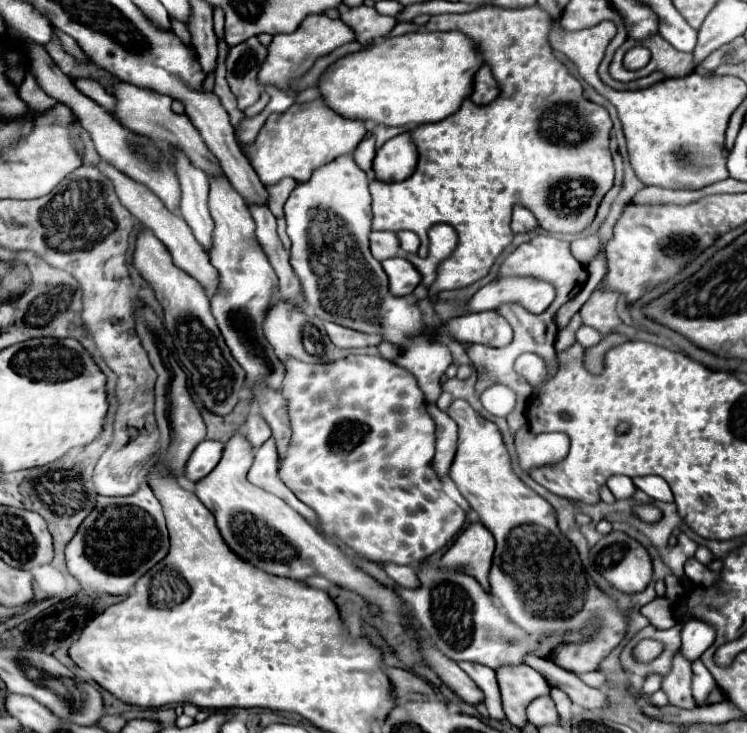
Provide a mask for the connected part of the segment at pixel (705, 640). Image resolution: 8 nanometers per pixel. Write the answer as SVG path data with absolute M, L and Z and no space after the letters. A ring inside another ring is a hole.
M690 619L682 625L680 637L682 637L682 653L686 655L686 659L696 661L714 643L716 631L706 621Z

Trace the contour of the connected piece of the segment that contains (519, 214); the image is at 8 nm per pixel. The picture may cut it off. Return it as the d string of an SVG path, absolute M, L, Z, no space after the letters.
M514 205L514 209L512 209L512 231L514 233L532 231L536 225L538 225L538 221L530 209L526 209L524 205Z

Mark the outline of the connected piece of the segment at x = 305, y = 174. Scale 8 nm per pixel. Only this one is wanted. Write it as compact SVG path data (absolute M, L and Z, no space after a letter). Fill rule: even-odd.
M324 99L310 103L294 103L286 113L274 113L264 123L254 145L246 147L250 163L264 185L274 185L284 177L294 177L296 181L310 179L312 171L334 161L340 155L352 153L364 139L366 127L358 119L346 119L334 113Z

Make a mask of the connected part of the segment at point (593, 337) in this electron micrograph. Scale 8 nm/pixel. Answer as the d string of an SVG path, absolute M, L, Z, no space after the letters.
M580 327L578 331L576 331L576 341L582 345L582 347L594 347L594 345L598 345L600 341L602 341L602 333L600 331L596 331L596 329L592 329L592 327Z

